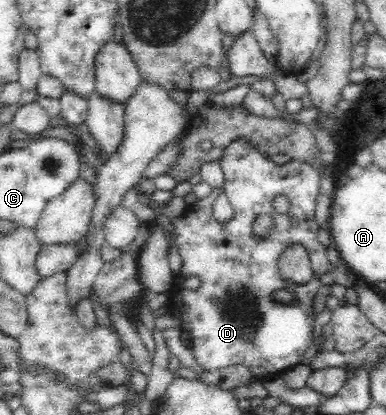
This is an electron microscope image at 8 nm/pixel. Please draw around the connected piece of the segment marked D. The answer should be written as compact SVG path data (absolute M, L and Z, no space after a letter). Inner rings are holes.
M235 139L228 145L225 154L219 159L223 171L222 184L211 190L211 193L202 200L197 199L187 205L185 212L172 221L175 244L181 255L181 269L169 291L169 310L182 315L180 329L188 342L192 356L205 371L226 369L231 365L243 364L249 367L255 379L280 375L284 370L301 364L309 345L313 341L313 324L315 315L312 313L313 297L322 286L320 277L328 272L329 258L326 256L326 247L318 241L320 225L315 218L315 205L319 197L321 175L315 167L292 159L284 165L278 165L270 157L257 151L247 139ZM225 193L231 202L233 215L229 221L221 223L213 216L212 205L217 195ZM277 195L286 195L293 205L283 217L283 227L273 227L268 233L273 233L265 243L259 245L260 233L255 226L255 219L266 213L273 216L276 212L271 207L271 202ZM301 244L307 252L311 262L312 280L306 284L283 278L279 272L279 259L287 247ZM197 275L200 285L197 289L187 289L185 278ZM275 289L287 289L297 296L294 304L277 303L271 297Z

